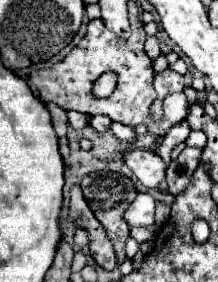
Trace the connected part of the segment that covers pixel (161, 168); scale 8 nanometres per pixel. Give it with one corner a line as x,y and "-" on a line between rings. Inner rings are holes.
133,149
123,159
131,167
131,171
137,175
137,179
145,187
149,187
149,189
159,187
165,181
165,177
167,177
167,165
165,165
165,161
157,153
153,153
153,151

